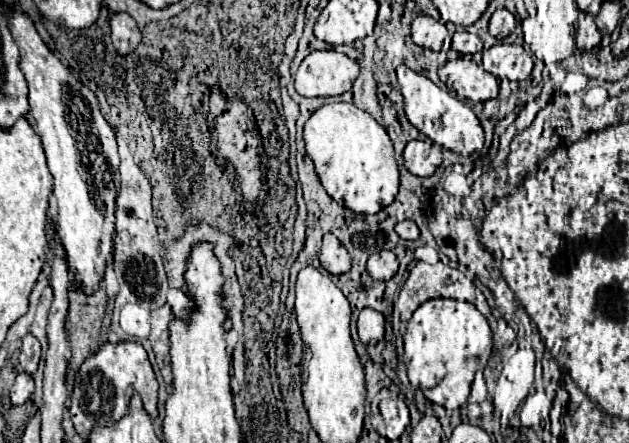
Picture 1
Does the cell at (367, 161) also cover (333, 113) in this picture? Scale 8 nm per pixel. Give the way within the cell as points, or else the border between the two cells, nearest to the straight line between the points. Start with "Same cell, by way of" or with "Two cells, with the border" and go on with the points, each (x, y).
Same cell, by way of (348, 139)

